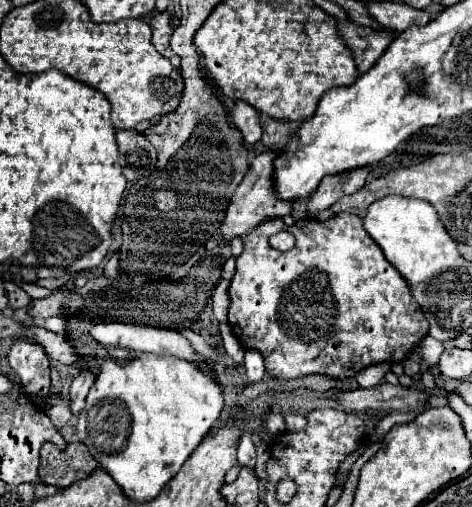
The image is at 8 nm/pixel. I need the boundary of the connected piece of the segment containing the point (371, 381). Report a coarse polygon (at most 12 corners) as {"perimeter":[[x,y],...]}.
{"perimeter":[[375,363],[357,373],[359,387],[379,385],[389,363]]}

